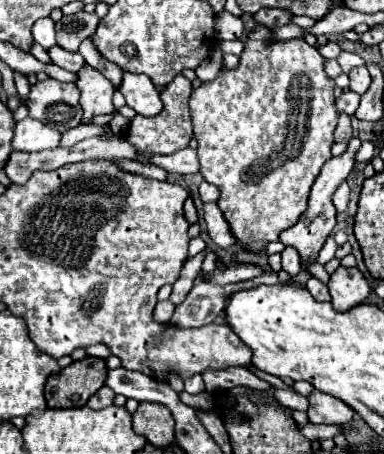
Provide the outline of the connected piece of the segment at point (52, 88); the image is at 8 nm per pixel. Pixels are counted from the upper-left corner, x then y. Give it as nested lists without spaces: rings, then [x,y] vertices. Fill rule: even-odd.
[[[55,79],[37,81],[31,85],[29,97],[23,103],[29,109],[31,119],[43,121],[47,127],[57,131],[77,127],[83,117],[79,91],[73,83],[59,83]]]

